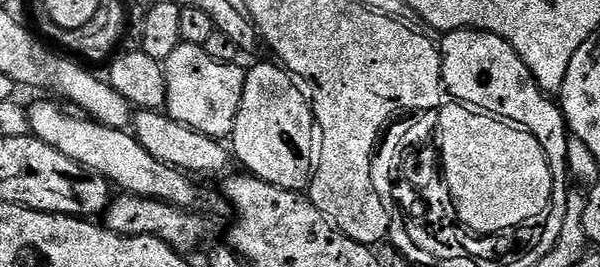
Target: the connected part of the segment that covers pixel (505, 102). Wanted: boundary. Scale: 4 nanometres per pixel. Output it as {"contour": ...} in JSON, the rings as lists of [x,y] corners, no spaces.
{"contour":[[[456,30],[446,33],[442,40],[443,87],[446,95],[452,101],[510,120],[512,124],[532,132],[537,142],[541,142],[547,161],[551,164],[553,184],[559,188],[566,187],[569,182],[567,119],[558,103],[535,81],[517,50],[513,50],[513,46],[509,46],[503,37],[478,30]]]}

